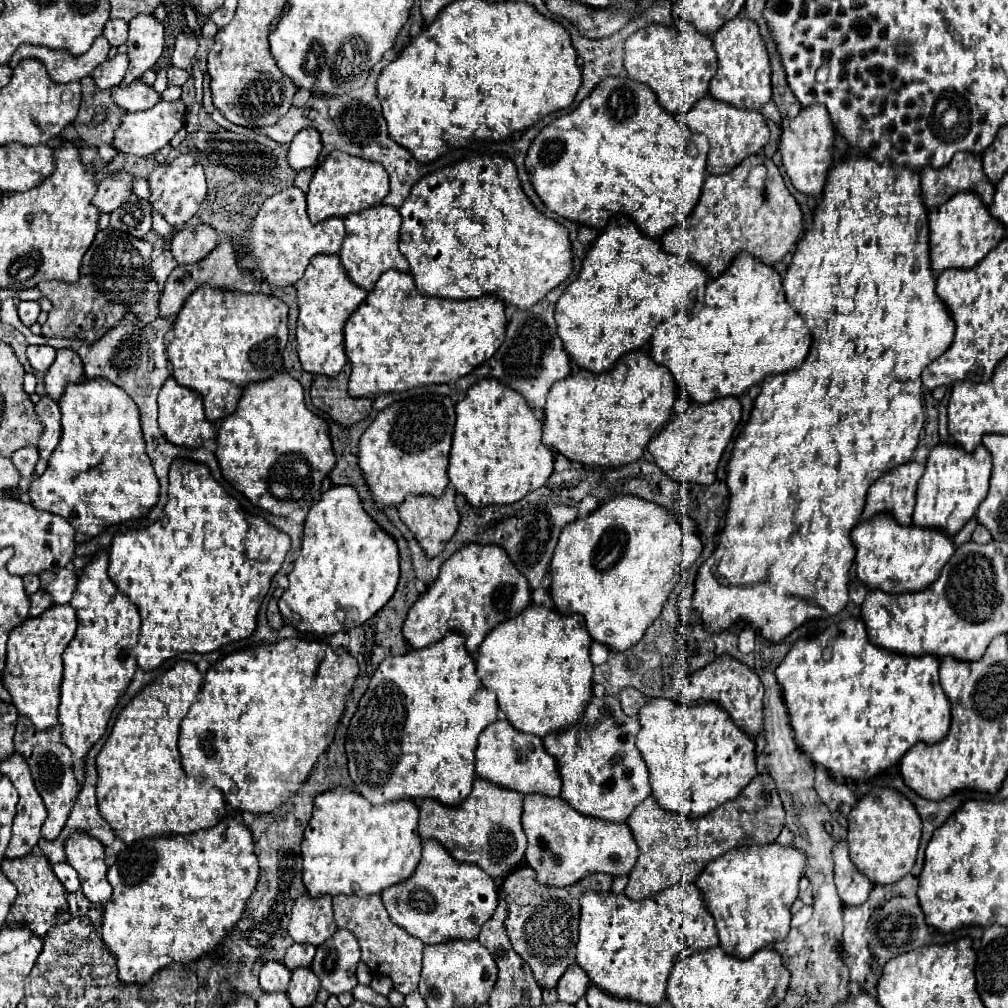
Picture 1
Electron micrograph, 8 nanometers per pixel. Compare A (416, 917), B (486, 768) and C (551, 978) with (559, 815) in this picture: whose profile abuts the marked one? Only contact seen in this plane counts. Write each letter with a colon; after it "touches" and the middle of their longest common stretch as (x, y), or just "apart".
A: apart
B: touches (542, 794)
C: touches (553, 885)

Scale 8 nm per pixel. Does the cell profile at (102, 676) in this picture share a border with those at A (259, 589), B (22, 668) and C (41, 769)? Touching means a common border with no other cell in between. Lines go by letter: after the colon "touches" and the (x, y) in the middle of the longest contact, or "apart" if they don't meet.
A: touches (129, 599)
B: touches (62, 661)
C: touches (71, 754)

